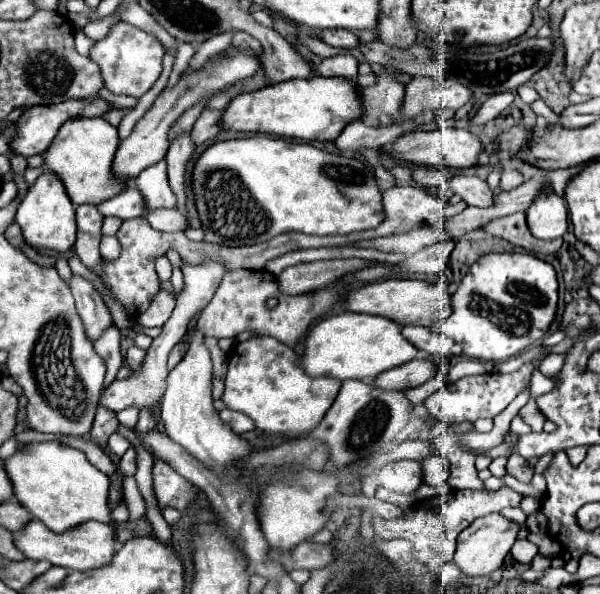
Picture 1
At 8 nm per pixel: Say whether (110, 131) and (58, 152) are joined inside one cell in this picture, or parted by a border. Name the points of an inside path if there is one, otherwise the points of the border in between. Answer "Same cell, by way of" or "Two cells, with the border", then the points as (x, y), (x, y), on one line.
Same cell, by way of (84, 142)

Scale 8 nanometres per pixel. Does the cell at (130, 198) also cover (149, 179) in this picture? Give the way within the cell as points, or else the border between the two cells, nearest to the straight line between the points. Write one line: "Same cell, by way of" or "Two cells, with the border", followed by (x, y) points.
Two cells, with the border (132, 184), (136, 185), (137, 189), (140, 190), (140, 192), (144, 195), (146, 211)

